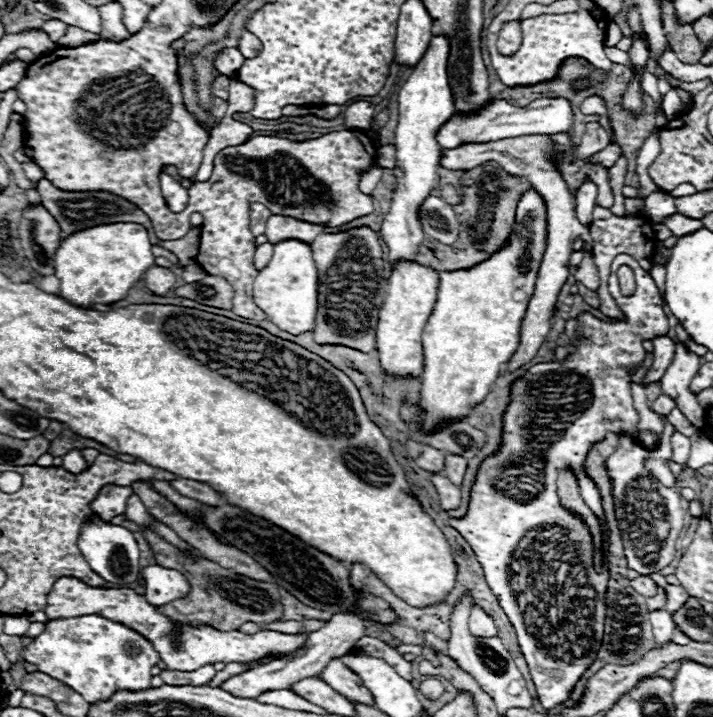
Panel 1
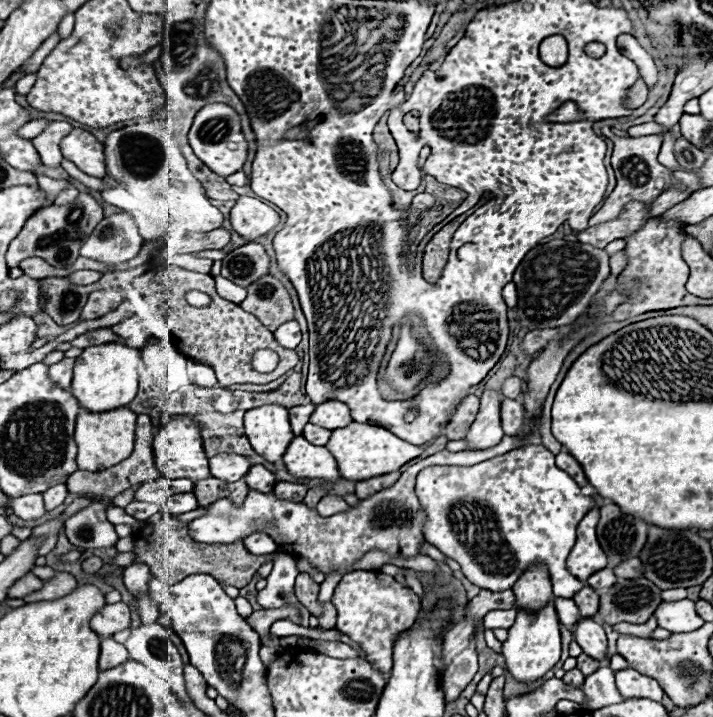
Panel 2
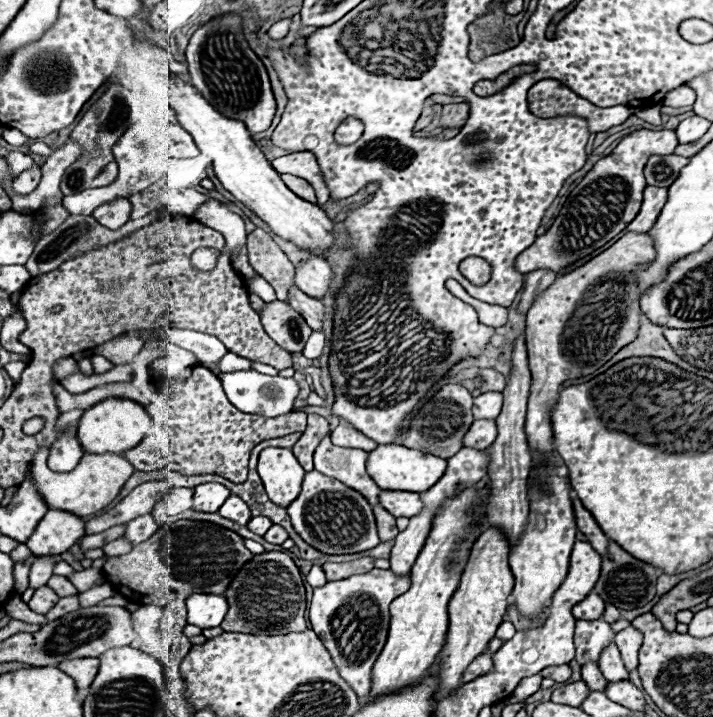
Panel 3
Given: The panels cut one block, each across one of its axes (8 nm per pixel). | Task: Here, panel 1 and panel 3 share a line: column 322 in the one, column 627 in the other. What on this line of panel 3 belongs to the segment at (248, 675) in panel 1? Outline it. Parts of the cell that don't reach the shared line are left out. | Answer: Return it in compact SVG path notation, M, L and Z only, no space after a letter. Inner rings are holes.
M628 626L616 634L616 646L620 648L622 660L628 670L634 670L638 666L638 650L642 646L642 634L634 626Z

